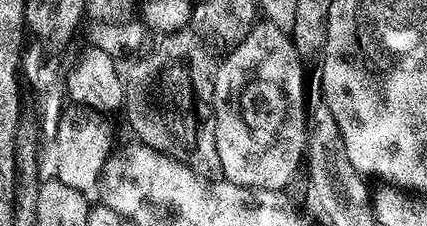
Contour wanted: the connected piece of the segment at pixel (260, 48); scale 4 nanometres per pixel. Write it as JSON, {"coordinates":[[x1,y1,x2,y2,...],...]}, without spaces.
{"coordinates":[[259,20,256,21,255,25,251,27,251,30,248,31,247,34,243,35,243,37,240,38,234,46,230,47,230,49,226,51,225,57,222,59,222,61,220,61,217,69,214,71,213,101,215,103,215,135,217,136,217,156,221,156,221,168,223,169,222,177,226,179,226,181,237,184,238,186,249,186,252,190,283,190,284,188,287,188,287,185,289,185,291,182,291,177,293,177,298,170,300,173,301,167,305,162,305,151,307,149,307,95,305,93,305,82,303,86,303,62,299,58,301,58,300,51,295,49,295,45,292,42,292,39,289,37,288,31,277,28,277,24,273,24,272,22]]}

